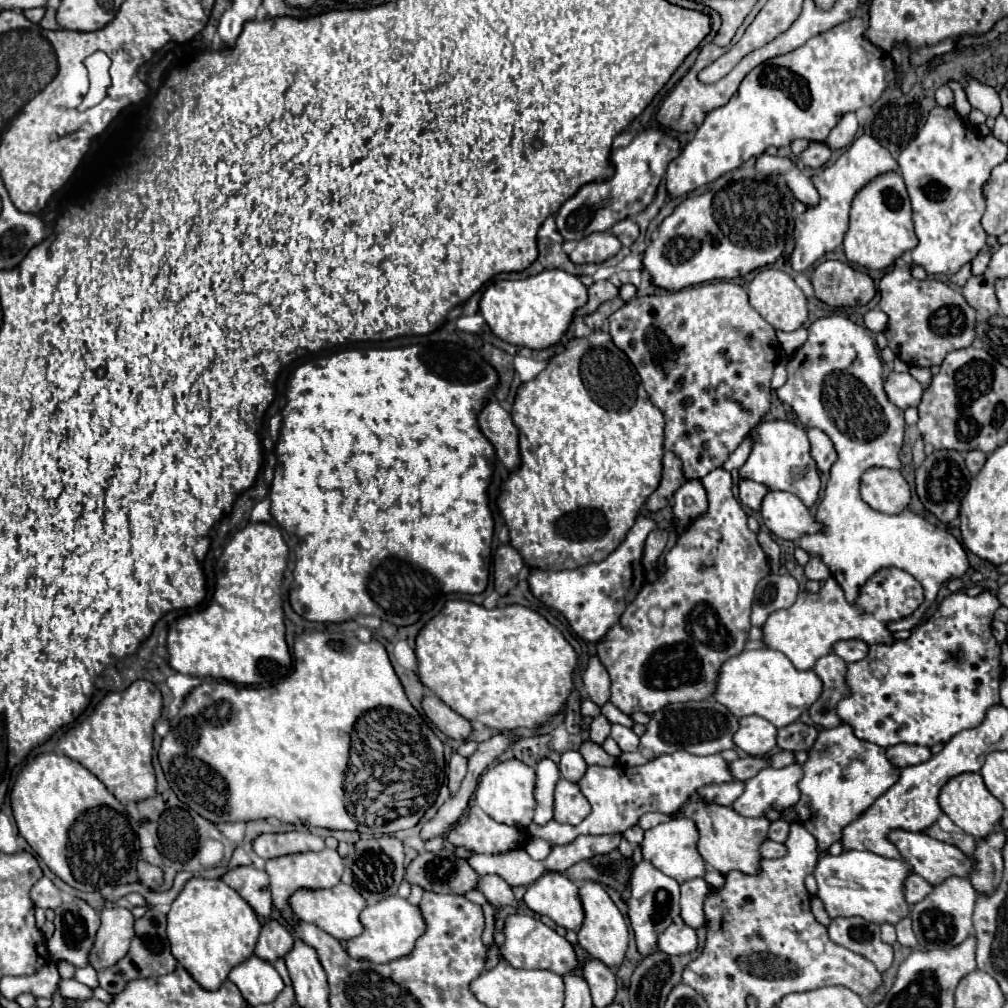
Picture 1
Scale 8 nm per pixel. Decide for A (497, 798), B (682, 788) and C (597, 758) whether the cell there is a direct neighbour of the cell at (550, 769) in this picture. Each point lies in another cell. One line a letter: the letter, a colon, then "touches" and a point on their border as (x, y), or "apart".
A: touches (535, 794)
B: touches (542, 825)
C: apart

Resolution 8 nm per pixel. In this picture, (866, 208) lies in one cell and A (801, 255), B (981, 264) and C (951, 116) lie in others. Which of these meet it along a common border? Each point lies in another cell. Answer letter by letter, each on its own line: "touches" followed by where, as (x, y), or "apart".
A: touches (854, 197)
B: apart
C: touches (911, 211)

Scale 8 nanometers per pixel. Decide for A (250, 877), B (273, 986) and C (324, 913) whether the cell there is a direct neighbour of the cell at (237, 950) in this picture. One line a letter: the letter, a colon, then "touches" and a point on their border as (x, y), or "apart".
A: touches (242, 899)
B: touches (239, 965)
C: apart

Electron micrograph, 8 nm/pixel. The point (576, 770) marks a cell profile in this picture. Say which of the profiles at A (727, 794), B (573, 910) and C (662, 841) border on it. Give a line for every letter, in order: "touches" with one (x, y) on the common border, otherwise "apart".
A: apart
B: apart
C: apart

